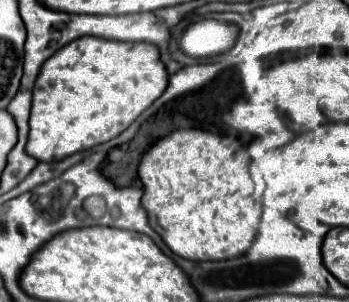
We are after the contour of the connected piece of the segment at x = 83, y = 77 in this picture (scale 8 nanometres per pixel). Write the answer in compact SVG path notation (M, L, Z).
M82 36L56 50L40 68L32 88L32 114L26 152L38 162L56 162L66 156L104 144L124 132L168 86L168 72L156 46L146 42L114 42Z

